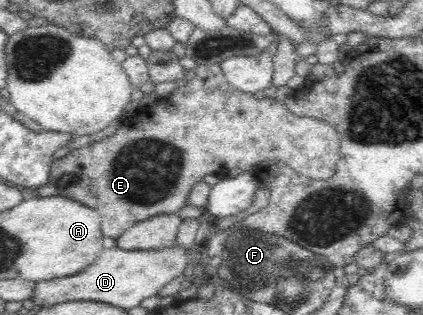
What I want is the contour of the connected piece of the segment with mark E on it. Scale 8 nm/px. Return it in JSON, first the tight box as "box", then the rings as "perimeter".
{"box":[38,64,340,239],"perimeter":[[[202,64],[184,80],[184,86],[176,88],[172,94],[164,98],[164,108],[158,110],[158,108],[150,108],[150,115],[148,117],[138,117],[138,114],[134,117],[124,119],[121,121],[117,131],[109,137],[104,137],[101,141],[96,141],[84,146],[84,148],[78,148],[66,156],[55,159],[53,167],[50,170],[50,176],[45,186],[38,188],[38,194],[42,197],[49,196],[66,196],[70,200],[76,200],[80,204],[86,204],[93,208],[100,217],[102,222],[101,231],[103,236],[108,238],[117,239],[122,236],[123,232],[126,232],[131,226],[143,220],[149,219],[153,216],[162,214],[176,214],[187,204],[187,198],[192,188],[198,183],[203,181],[203,178],[208,175],[217,175],[218,172],[224,172],[224,170],[232,170],[232,168],[238,168],[238,170],[251,171],[252,168],[261,166],[263,162],[269,159],[278,159],[287,165],[290,169],[294,170],[296,174],[302,175],[311,180],[330,180],[336,173],[336,164],[340,160],[340,137],[338,131],[328,125],[326,122],[306,117],[295,116],[288,111],[284,101],[277,102],[275,98],[266,98],[262,95],[247,96],[245,93],[237,92],[227,81],[222,73],[221,66],[218,64]]]}

